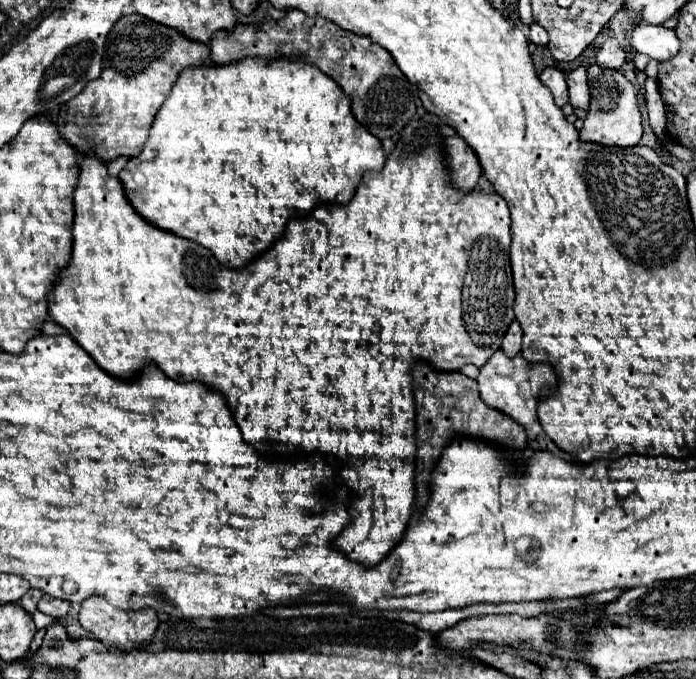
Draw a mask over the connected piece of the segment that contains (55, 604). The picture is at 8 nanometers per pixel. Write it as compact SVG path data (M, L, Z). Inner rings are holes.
M43 596L39 600L39 610L43 614L49 614L49 616L55 616L55 618L65 618L71 610L71 604L67 600L57 600L57 598L51 598L51 596Z

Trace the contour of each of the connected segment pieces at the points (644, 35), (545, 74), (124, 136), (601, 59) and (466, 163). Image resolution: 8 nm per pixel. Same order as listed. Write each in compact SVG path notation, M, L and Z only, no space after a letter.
M639 22L633 28L631 46L637 52L643 52L653 60L669 60L679 52L679 38L673 30L665 26L653 26L653 24Z
M547 66L547 68L543 68L543 72L541 72L539 78L541 78L541 82L551 90L557 106L563 106L563 104L569 102L567 84L565 84L565 74L563 74L559 68Z
M125 14L107 36L101 76L87 82L71 102L61 106L57 118L61 136L79 152L95 150L105 162L117 156L137 156L179 72L193 64L205 64L209 56L209 44L189 40L179 30L159 26L159 22L151 22L141 14Z
M605 42L599 52L597 52L597 62L599 66L607 66L607 68L621 68L627 60L627 52L611 42Z
M451 136L445 140L445 152L449 156L449 166L453 170L453 180L461 190L473 190L479 178L483 176L483 168L479 168L479 158L463 138Z

